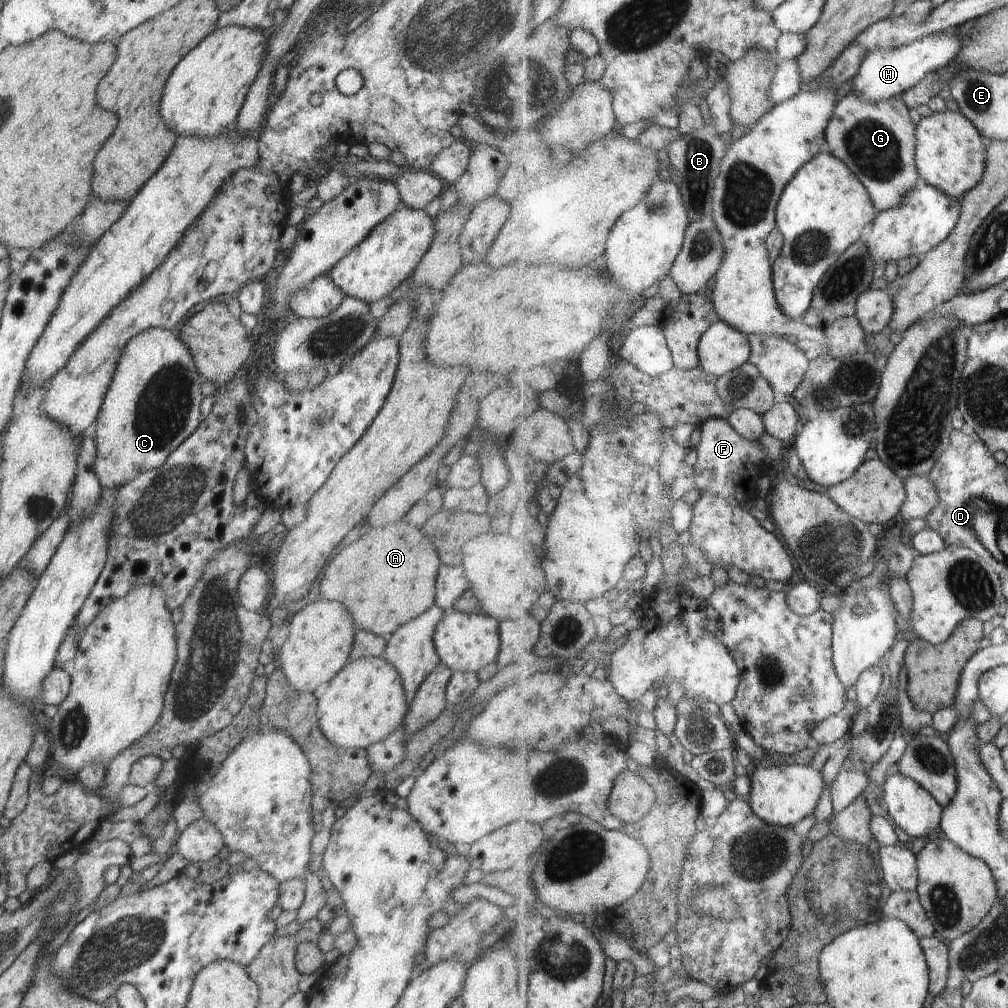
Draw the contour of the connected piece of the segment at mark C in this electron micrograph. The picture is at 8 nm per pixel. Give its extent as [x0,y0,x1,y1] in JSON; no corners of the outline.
[93,328,204,491]

